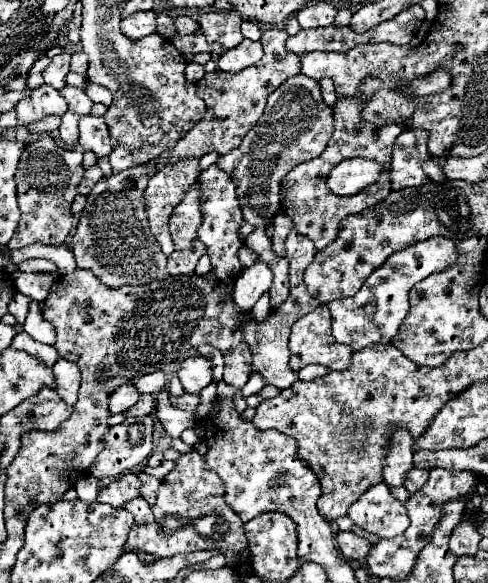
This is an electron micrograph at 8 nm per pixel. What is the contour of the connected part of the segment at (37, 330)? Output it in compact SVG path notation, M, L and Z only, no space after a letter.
M31 301L29 305L29 315L25 319L25 325L23 329L35 339L35 341L41 341L41 343L49 343L53 345L53 325L51 323L45 323L45 319L41 317L41 309L39 309L39 303L37 301Z

